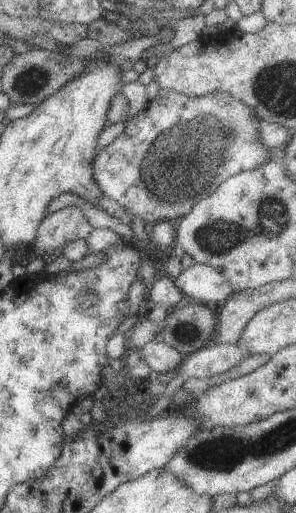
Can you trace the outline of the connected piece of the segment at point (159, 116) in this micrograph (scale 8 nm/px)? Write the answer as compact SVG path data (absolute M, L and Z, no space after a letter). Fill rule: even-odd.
M162 91L159 96L154 98L152 102L148 102L148 105L136 114L132 120L126 124L124 132L114 142L108 145L106 148L99 149L96 152L96 158L92 162L92 176L96 180L96 186L100 186L102 194L109 197L112 201L116 201L120 206L121 216L125 219L132 217L139 217L146 222L146 226L151 226L154 222L159 221L170 221L176 223L181 220L185 215L192 212L192 208L196 206L196 202L200 202L202 198L208 198L210 194L216 192L216 188L228 180L232 176L239 174L246 170L254 170L264 164L264 162L270 162L273 158L271 148L267 148L262 144L260 136L258 136L258 128L260 127L261 120L256 118L256 114L249 109L248 106L244 105L240 101L236 101L236 98L230 96L230 94L206 94L202 98L188 98L184 94L178 94L174 91Z

